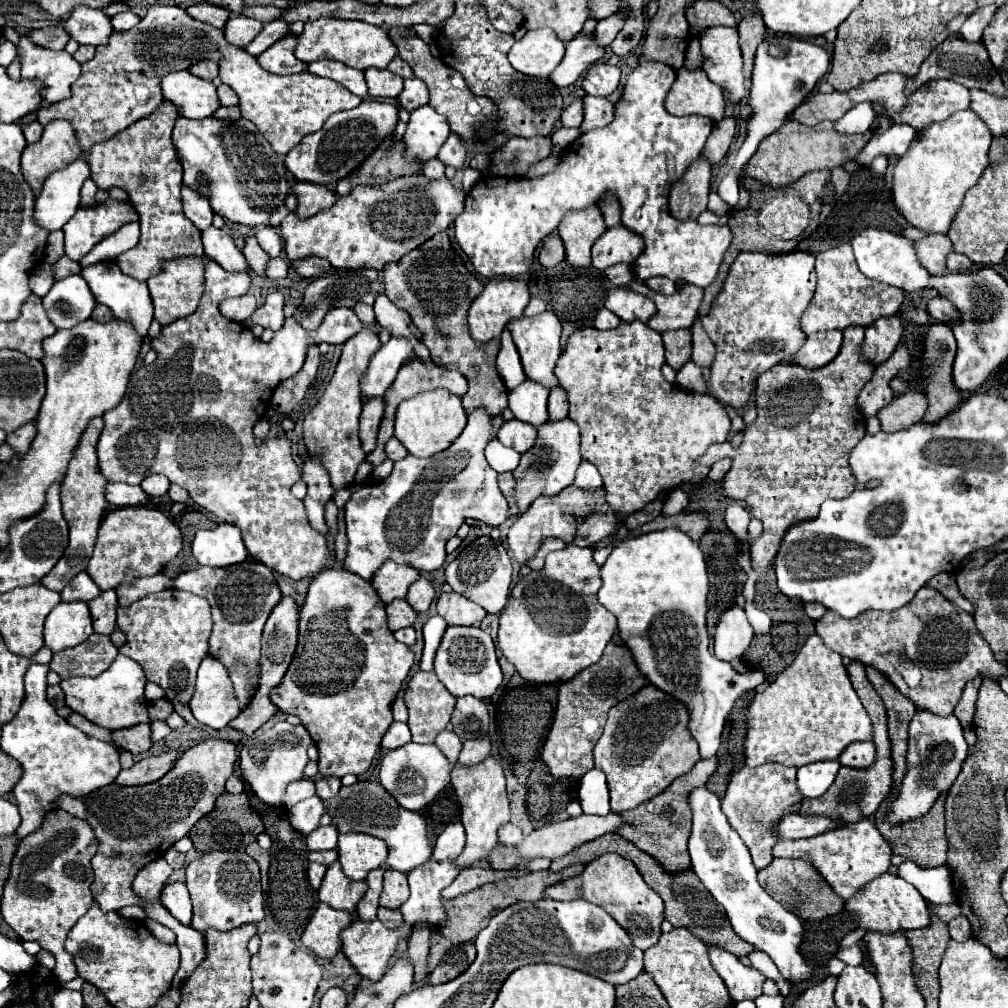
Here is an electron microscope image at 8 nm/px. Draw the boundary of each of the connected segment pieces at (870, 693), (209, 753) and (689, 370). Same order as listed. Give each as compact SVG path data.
M852 660L848 664L848 676L852 680L852 686L856 690L856 694L860 696L870 720L872 720L872 742L876 744L876 762L868 768L848 768L848 766L842 766L834 784L820 796L820 798L808 798L802 802L800 806L800 814L808 814L808 816L814 816L814 814L822 814L822 816L828 816L828 818L834 818L842 824L854 824L858 820L864 820L864 818L870 818L878 806L882 804L882 800L890 794L890 788L892 788L892 756L890 756L890 738L888 738L888 722L886 722L886 708L884 708L884 702L882 698L876 694L876 690L872 688L872 684L868 682L866 678L866 672L864 672L864 666L858 662L858 660Z
M204 740L192 748L188 748L180 760L176 762L176 766L162 776L160 780L152 782L152 784L144 784L144 786L118 786L118 784L110 784L108 788L100 788L90 792L84 798L72 798L72 796L62 796L58 800L58 808L64 808L68 814L84 814L84 820L92 826L96 838L100 840L100 848L92 860L92 868L94 868L94 882L92 882L92 896L96 900L96 904L102 908L102 912L116 912L124 906L136 904L142 906L142 902L134 896L132 892L132 880L136 876L136 872L146 864L152 862L156 858L162 858L166 854L166 850L178 842L180 838L188 836L190 828L208 812L212 812L216 798L224 792L224 784L226 780L232 776L234 772L234 762L236 762L236 744L226 742L226 740Z
M688 362L688 364L678 372L676 384L678 384L682 390L686 390L686 392L694 392L694 394L704 394L704 392L706 392L702 368L698 368L694 362Z

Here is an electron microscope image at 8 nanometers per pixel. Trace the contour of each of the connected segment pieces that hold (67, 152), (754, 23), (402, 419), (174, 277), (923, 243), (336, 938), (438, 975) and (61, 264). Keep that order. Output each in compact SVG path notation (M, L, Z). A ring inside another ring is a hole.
M54 120L44 126L42 138L34 144L28 144L22 154L22 174L34 196L40 194L44 180L52 172L66 168L80 156L82 150L78 148L70 122Z
M754 12L750 18L742 18L742 22L738 26L738 34L740 34L740 50L744 56L744 76L748 80L752 74L756 48L766 36L766 26L764 26L762 16L758 12Z
M436 388L430 392L416 394L410 400L400 402L396 410L396 430L394 436L406 446L406 450L418 458L430 458L442 450L446 450L464 430L466 412L458 396L450 394L444 388Z
M198 256L166 260L166 262L162 262L162 272L146 280L152 302L154 302L154 318L162 326L174 322L176 318L190 316L198 308L198 302L204 292L204 264L206 264L206 260L202 260Z
M930 234L916 242L918 260L932 274L946 272L946 256L954 250L950 238L944 234Z
M320 904L308 922L302 944L320 958L334 958L340 950L340 932L352 922L352 914Z
M466 942L460 946L452 946L442 962L434 968L434 972L428 976L428 984L442 984L448 980L454 980L456 976L460 976L476 958L476 948L474 942Z
M62 256L58 262L54 262L54 264L52 264L52 274L54 274L54 280L62 280L62 278L66 278L66 276L80 274L80 272L82 272L80 262L70 260L68 256Z

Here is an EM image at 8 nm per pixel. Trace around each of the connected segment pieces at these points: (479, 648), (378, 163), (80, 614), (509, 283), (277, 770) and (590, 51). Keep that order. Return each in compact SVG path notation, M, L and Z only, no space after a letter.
M448 626L442 636L436 658L434 658L434 670L438 674L438 680L456 698L466 696L466 694L470 694L474 698L482 698L482 700L490 698L502 684L502 670L498 666L494 650L496 648L494 648L490 634L484 632L482 628Z
M388 136L382 142L382 146L374 150L374 154L358 170L346 176L346 180L338 182L336 194L348 196L352 188L356 186L380 186L386 180L396 180L400 176L418 174L422 166L418 162L408 162L402 156L402 152L404 152L404 144L402 142L394 144L392 136Z
M60 602L46 618L44 644L56 654L82 644L92 632L92 618L86 602Z
M500 278L500 280L490 280L484 286L484 292L472 302L468 310L468 326L470 326L470 336L478 342L490 342L494 338L500 338L504 326L520 318L526 304L530 302L530 292L528 286L522 280L512 280L512 278Z
M276 722L274 728L262 732L256 738L250 738L240 750L240 768L244 780L252 786L256 796L268 806L280 806L286 786L294 780L302 778L304 766L308 762L306 748L312 744L308 730L300 726L292 726L288 722Z
M580 32L574 40L566 42L566 54L556 70L550 74L550 80L558 86L572 86L588 66L596 64L606 54L606 48L596 44L592 34Z

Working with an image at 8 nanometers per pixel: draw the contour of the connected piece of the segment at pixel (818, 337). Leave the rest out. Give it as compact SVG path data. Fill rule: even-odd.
M840 330L810 334L806 344L796 352L796 356L792 356L786 362L800 364L804 368L820 368L820 366L834 360L840 346L842 346L842 332Z

